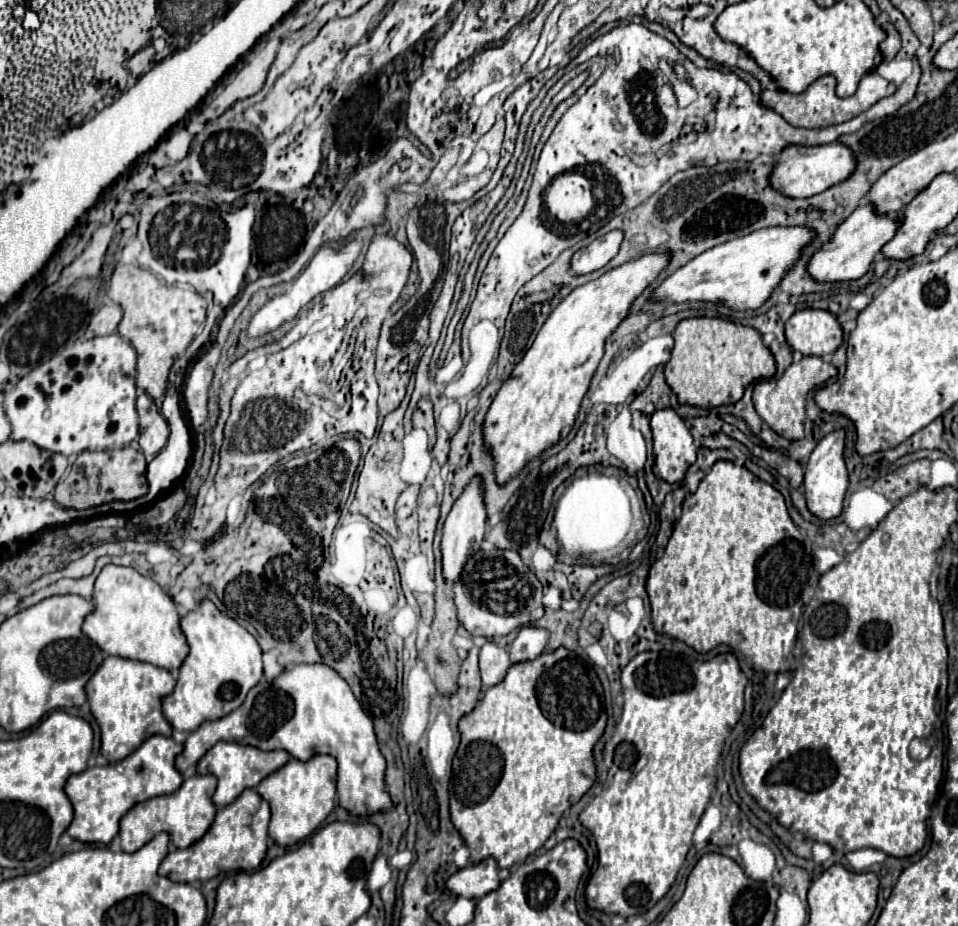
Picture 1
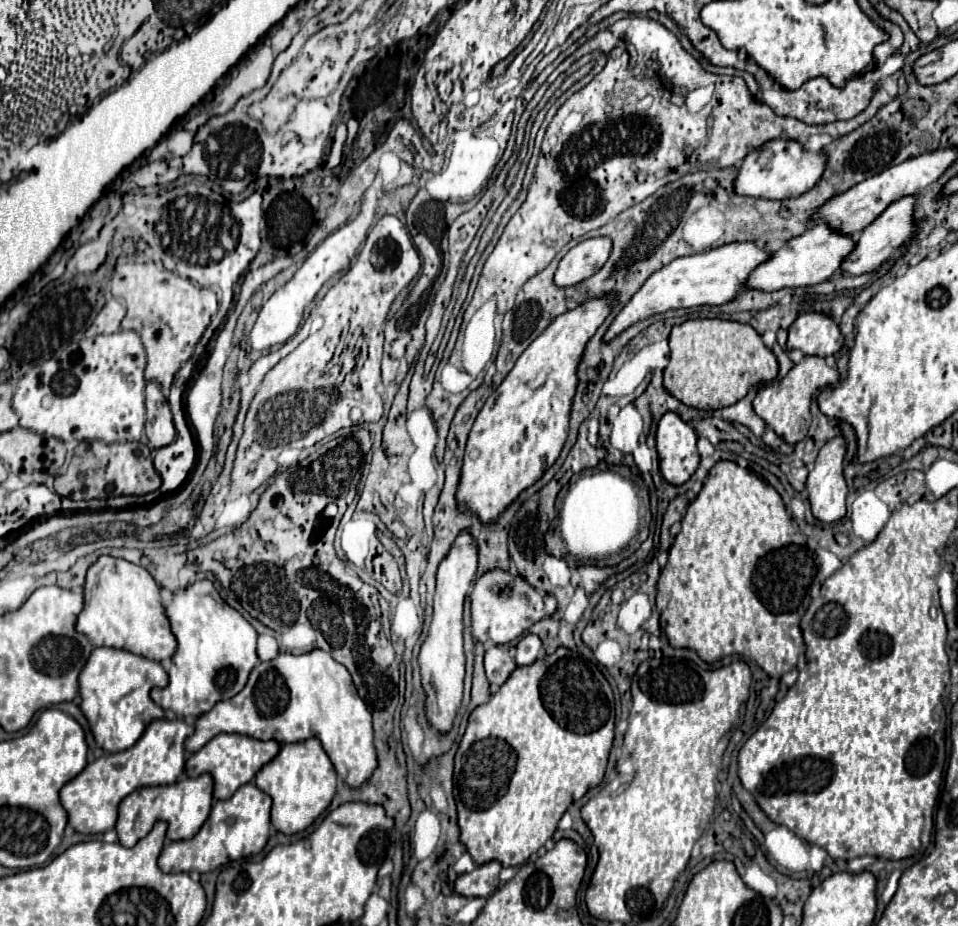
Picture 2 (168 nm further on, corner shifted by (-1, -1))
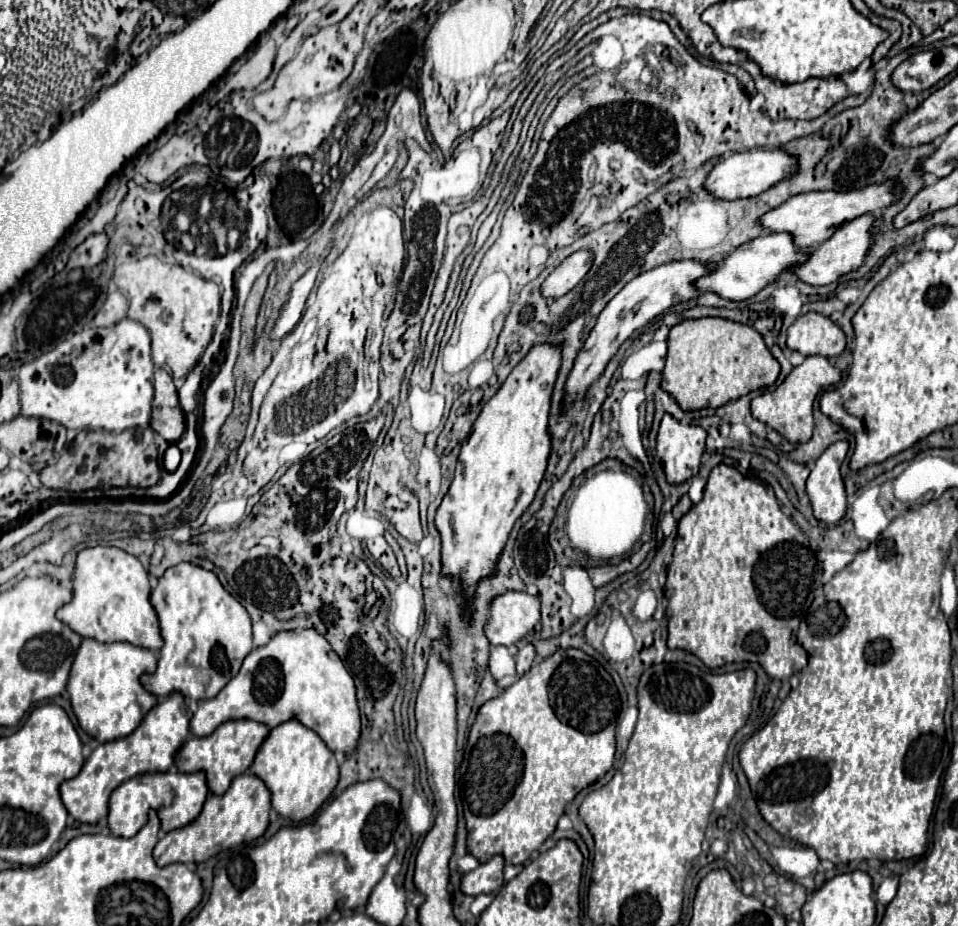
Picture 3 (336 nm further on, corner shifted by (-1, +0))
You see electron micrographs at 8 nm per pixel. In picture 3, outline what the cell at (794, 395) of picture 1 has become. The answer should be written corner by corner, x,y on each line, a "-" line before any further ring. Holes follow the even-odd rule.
807,356
801,366
795,366
791,374
773,392
763,392
751,400
751,412
757,420
777,430
791,444
803,444
813,434
813,400
821,388
829,388
841,380
841,370
829,364
825,356

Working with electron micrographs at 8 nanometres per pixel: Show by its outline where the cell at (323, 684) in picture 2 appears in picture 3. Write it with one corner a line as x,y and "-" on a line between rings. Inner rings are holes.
301,630
301,632
279,632
271,638
271,642
263,648
255,648
243,662
239,674
211,700
199,700
199,708
191,718
191,732
193,736
205,738
209,736
217,726
229,722
229,720
255,720
269,728
275,728
291,718
295,718
317,732
321,740
327,744
333,752
353,754
359,746
361,736
361,716
359,706
355,698
355,682
347,668
343,666
341,658
331,650
329,642
317,634
315,630
-
251,664
257,664
255,670
251,670

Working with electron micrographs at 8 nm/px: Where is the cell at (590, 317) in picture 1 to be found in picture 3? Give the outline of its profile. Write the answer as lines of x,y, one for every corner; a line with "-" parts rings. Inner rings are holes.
563,342
535,344
527,352
527,356
513,368
513,372
501,384
497,394
483,406
479,418
473,424
469,438
461,446
455,478
437,510
435,526
443,540
443,550
441,550
443,572
463,576
465,582
469,584
469,590
477,584
479,578
495,570
497,558
509,538
515,520
533,502
535,492
547,470
547,460
551,452
551,432
549,432
551,394
561,368
561,354
563,354

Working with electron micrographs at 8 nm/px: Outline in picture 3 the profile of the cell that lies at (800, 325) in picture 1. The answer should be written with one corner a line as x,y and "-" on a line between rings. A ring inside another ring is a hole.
807,312
789,326
787,346
789,350
801,352
803,356
819,354
831,358
839,356
845,350
845,334
827,316

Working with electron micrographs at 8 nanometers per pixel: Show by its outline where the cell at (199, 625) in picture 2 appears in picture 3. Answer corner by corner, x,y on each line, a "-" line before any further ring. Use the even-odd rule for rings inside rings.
181,562
169,568
159,578
157,588
153,588
151,592
151,604
157,610
165,644
161,648
161,660
157,664
157,672
141,678
145,690
149,690
159,698
167,698
173,692
181,692
185,698
191,700
215,698
237,676
243,660
253,650
251,620
247,610
221,586
219,578
213,572
193,566
189,562

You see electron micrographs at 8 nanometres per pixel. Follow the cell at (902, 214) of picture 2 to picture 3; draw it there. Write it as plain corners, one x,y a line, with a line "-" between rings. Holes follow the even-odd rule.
865,214
865,216
859,216
851,222
845,222
823,246
819,246
817,250
811,250
811,258
803,266
795,266
791,272
797,274
803,282
807,282
811,286
823,286
823,284
837,282
839,276
857,270
865,262
871,246
875,244
875,238
871,232
873,222
875,222
873,214

